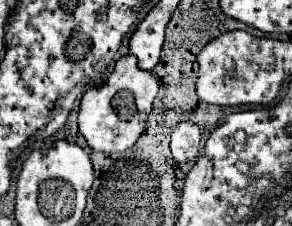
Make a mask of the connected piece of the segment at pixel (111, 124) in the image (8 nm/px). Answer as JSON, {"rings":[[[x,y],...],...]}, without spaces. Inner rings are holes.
{"rings":[[[133,54],[121,56],[107,82],[101,88],[91,88],[83,94],[79,106],[79,132],[87,144],[97,152],[123,152],[131,148],[143,134],[147,116],[151,112],[153,100],[157,96],[159,84],[151,72],[137,66]]]}

